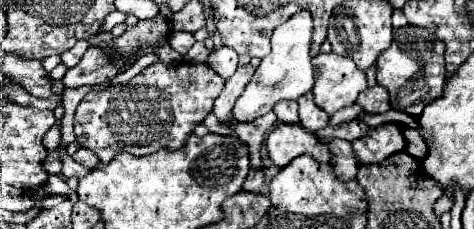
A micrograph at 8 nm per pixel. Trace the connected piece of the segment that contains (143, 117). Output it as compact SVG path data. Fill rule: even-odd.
M161 60L141 70L127 84L91 90L75 112L75 134L83 148L89 148L103 164L115 154L151 154L161 148L183 148L189 134L213 112L213 102L223 90L223 78L207 64L167 66Z

